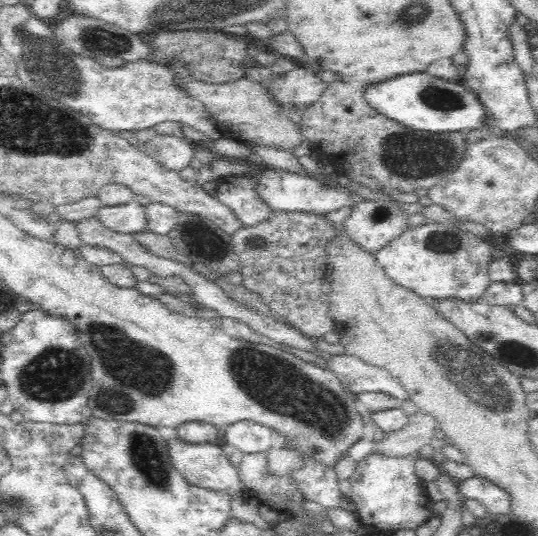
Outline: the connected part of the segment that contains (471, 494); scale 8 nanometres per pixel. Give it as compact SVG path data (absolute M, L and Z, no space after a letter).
M471 477L459 482L459 496L463 501L479 502L486 509L486 513L497 515L509 511L509 496L493 484L493 482Z

